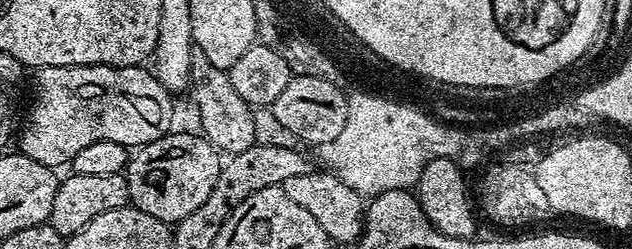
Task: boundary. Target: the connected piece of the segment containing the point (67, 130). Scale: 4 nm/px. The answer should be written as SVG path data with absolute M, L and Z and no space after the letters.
M64 65L36 70L35 76L37 98L34 99L33 106L29 109L29 118L21 129L19 149L35 163L51 170L60 170L60 165L68 166L75 155L83 151L83 147L91 147L93 143L110 141L126 147L140 147L158 141L170 132L169 120L173 117L174 98L148 68L135 65Z

